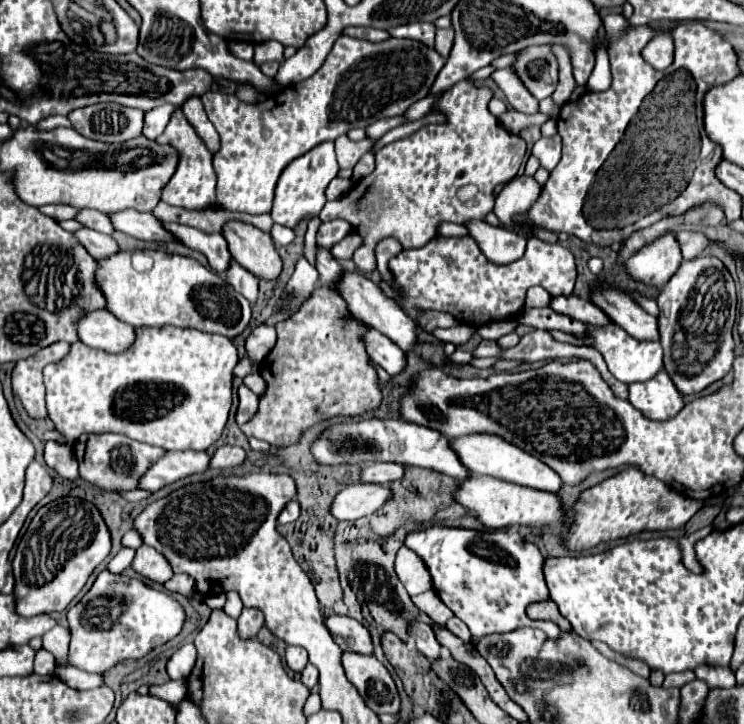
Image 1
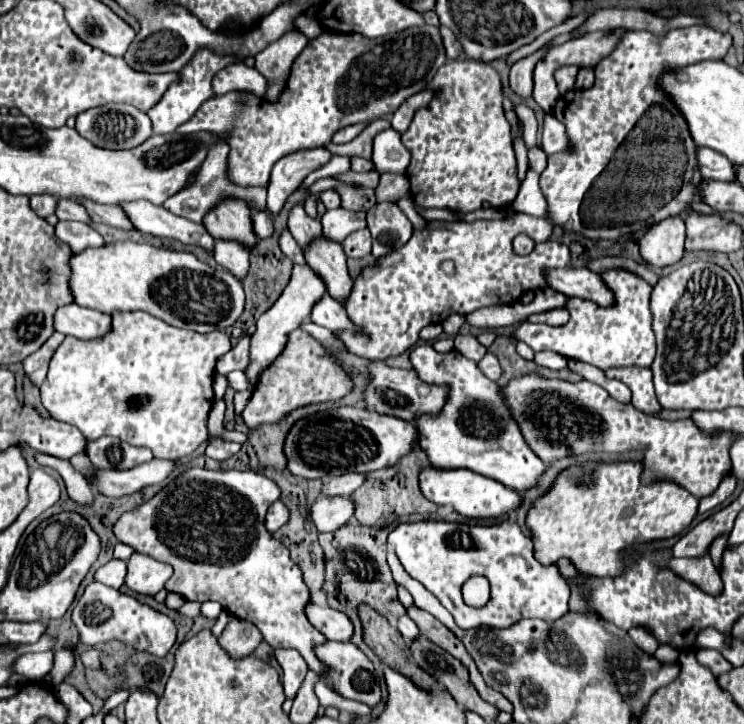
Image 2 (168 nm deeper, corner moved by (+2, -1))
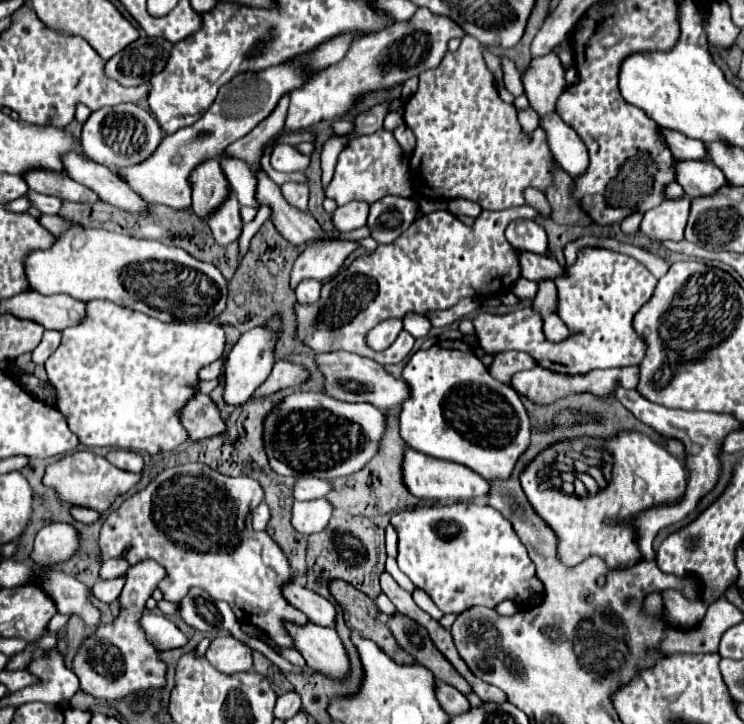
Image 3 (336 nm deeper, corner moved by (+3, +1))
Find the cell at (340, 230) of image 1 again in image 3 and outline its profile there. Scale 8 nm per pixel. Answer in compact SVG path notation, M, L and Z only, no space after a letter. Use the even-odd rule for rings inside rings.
M349 202L345 206L339 206L333 212L331 220L339 232L351 232L355 228L365 226L367 214L369 214L369 206L365 202Z

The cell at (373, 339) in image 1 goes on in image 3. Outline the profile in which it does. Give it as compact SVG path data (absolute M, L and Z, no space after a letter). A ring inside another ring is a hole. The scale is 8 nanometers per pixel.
M303 280L297 286L295 294L297 294L297 302L299 304L315 304L319 300L319 296L321 296L321 282L317 282L317 280Z

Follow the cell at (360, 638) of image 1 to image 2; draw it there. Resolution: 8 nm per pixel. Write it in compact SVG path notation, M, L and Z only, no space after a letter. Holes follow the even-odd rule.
M308 602L308 606L304 608L310 624L314 628L318 628L328 640L338 640L338 642L348 642L352 638L352 622L350 618L334 608L322 608L314 602Z

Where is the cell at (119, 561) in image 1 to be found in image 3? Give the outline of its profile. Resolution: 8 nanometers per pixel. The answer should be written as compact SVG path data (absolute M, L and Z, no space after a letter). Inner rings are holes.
M125 576L111 578L111 580L99 580L99 582L93 584L93 594L95 594L97 600L111 604L121 594L123 584L125 584Z

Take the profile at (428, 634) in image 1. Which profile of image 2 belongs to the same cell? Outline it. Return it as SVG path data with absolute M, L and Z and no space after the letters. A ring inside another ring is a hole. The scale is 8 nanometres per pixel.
M400 616L400 618L398 618L398 632L400 632L408 642L412 642L412 638L418 636L416 624L414 624L408 616Z

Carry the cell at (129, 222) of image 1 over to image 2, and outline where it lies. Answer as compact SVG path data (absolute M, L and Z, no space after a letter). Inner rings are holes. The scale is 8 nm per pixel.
M80 198L78 200L88 216L94 220L94 222L102 222L102 224L108 224L108 226L116 226L116 228L122 228L122 230L132 230L132 222L128 222L128 218L124 218L124 212L118 208L118 206L108 206L108 204L98 204L98 202L92 202L92 200L86 200L86 198Z

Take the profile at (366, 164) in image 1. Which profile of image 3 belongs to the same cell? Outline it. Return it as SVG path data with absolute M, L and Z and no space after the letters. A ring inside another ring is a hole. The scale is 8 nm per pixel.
M377 130L371 136L357 136L353 138L343 152L339 154L335 174L331 184L325 188L325 196L333 198L337 206L343 206L351 200L363 200L373 204L375 200L395 194L395 196L411 196L413 186L409 180L409 168L401 164L401 148L393 138L393 132Z

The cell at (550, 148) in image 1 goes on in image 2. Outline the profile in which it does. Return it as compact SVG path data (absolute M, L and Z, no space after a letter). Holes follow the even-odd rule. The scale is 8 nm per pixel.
M546 114L546 118L544 118L542 150L544 150L546 154L568 152L568 150L572 150L572 144L570 144L570 140L568 140L566 128L564 128L552 114Z

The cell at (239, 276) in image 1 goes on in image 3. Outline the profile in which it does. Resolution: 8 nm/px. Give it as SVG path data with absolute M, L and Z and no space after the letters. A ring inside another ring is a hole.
M233 192L223 202L223 206L207 218L207 224L219 246L227 246L241 236L243 222L241 222L241 214L239 214L239 202L235 200Z

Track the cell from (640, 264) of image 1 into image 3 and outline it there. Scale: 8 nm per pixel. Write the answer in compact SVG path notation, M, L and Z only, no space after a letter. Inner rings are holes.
M689 196L681 200L663 200L661 206L645 212L641 222L641 234L653 242L679 242L689 216Z

